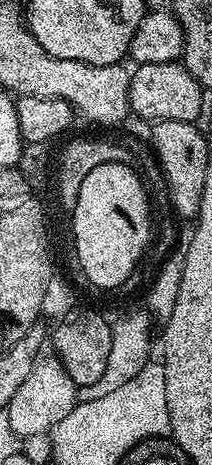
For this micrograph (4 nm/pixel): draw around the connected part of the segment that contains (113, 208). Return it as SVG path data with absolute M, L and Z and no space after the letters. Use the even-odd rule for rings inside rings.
M108 162L103 163L100 167L95 167L87 176L84 178L84 183L80 186L79 198L76 199L76 205L72 212L72 218L74 218L74 252L73 256L80 261L80 267L83 268L83 275L86 276L87 282L92 286L95 285L98 289L115 289L119 288L119 280L124 276L124 271L132 271L136 268L136 261L134 261L134 257L138 257L142 253L142 248L145 247L146 244L148 246L152 241L152 231L150 233L150 203L152 207L152 201L149 197L146 198L146 193L148 194L147 186L144 184L143 178L141 176L138 177L137 172L133 168L130 168L126 165L121 165L118 162Z

